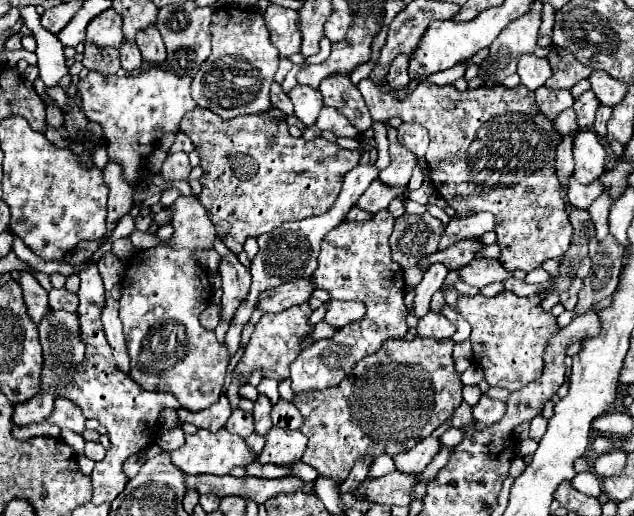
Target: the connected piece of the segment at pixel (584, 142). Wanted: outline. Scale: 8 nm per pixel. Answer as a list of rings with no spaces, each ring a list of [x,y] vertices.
[[[592,129],[576,131],[572,149],[576,161],[574,177],[580,179],[580,183],[592,183],[592,179],[598,179],[604,173],[606,149]]]

